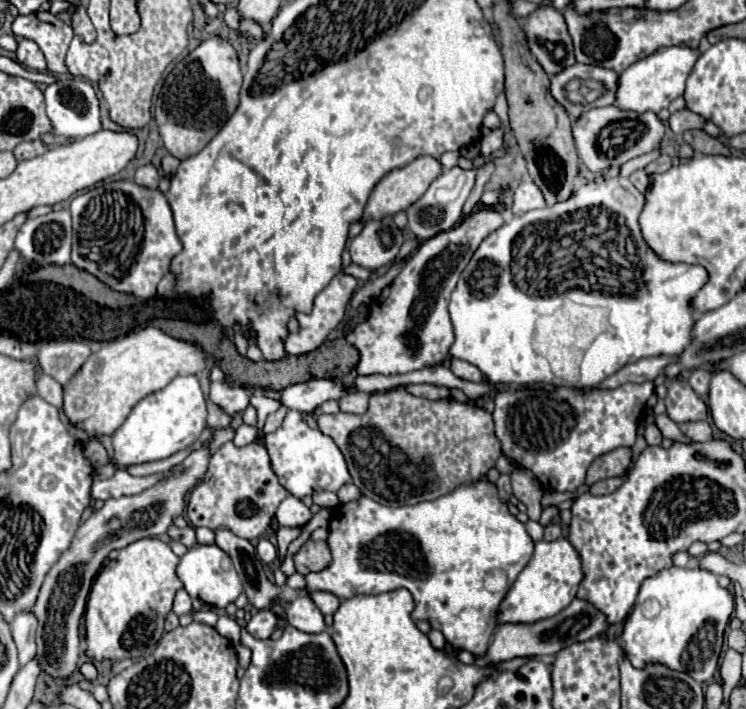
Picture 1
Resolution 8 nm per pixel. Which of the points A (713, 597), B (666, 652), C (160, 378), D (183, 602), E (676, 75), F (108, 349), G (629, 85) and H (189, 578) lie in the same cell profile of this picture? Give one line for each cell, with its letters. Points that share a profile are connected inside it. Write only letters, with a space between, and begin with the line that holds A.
A B
C F
D
E G
H

